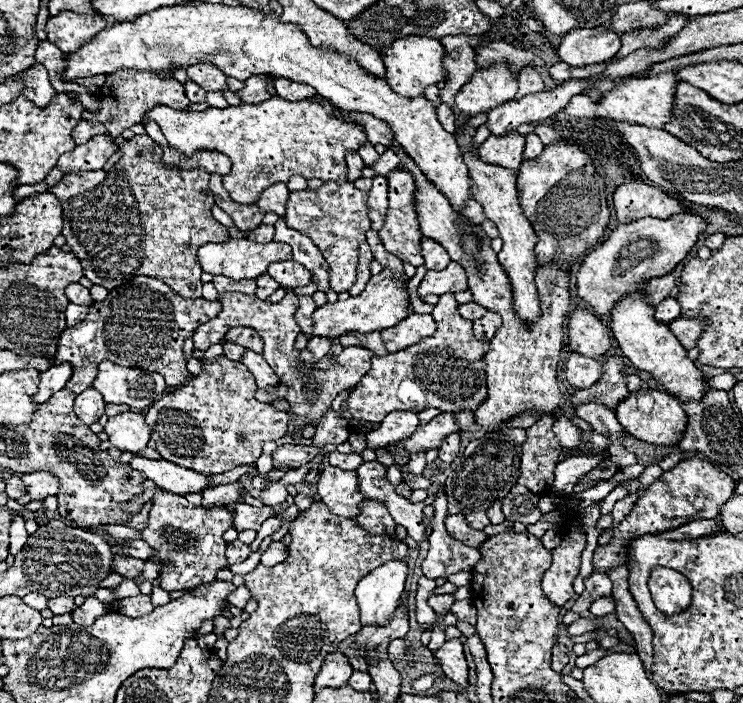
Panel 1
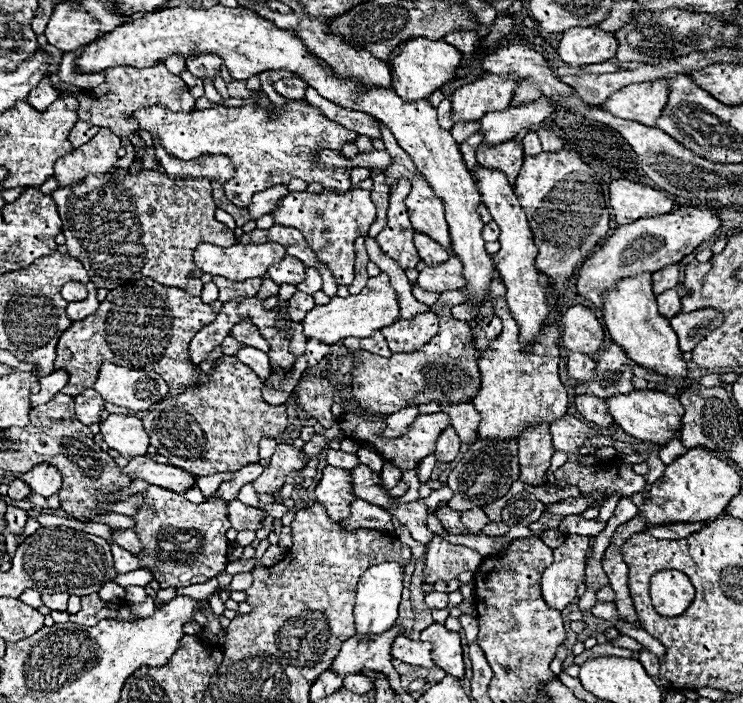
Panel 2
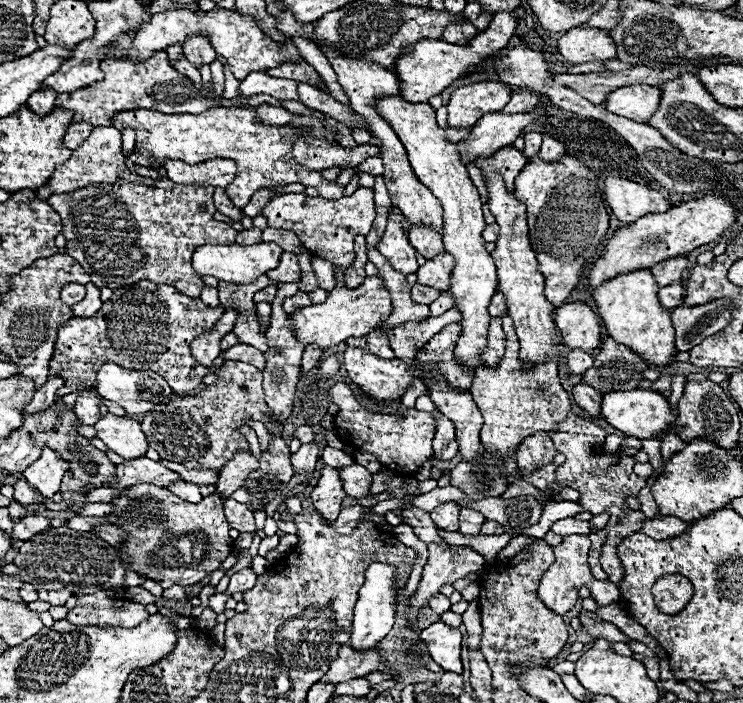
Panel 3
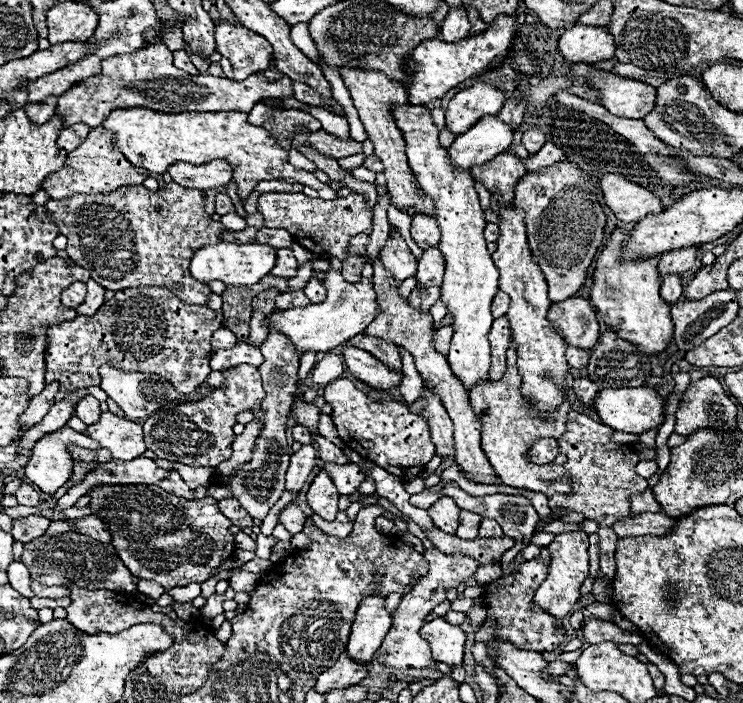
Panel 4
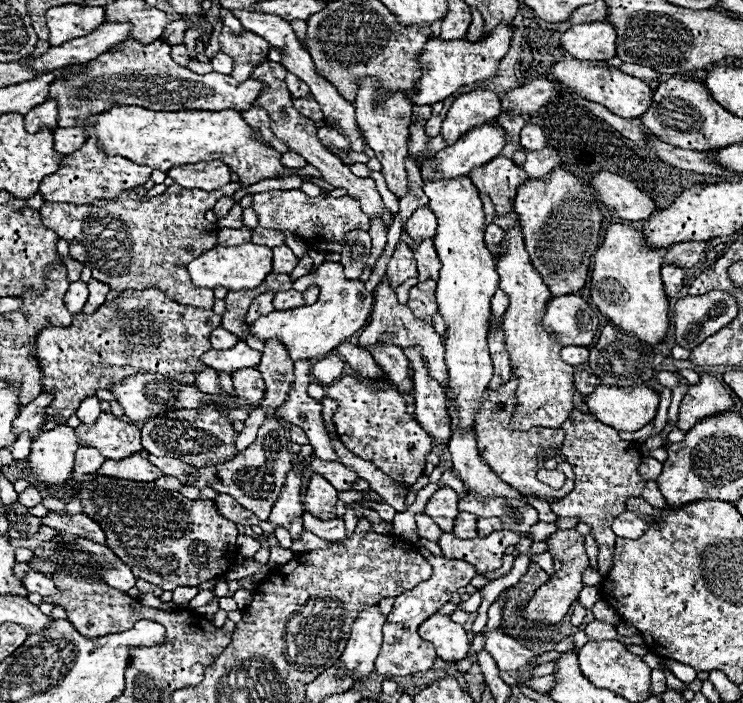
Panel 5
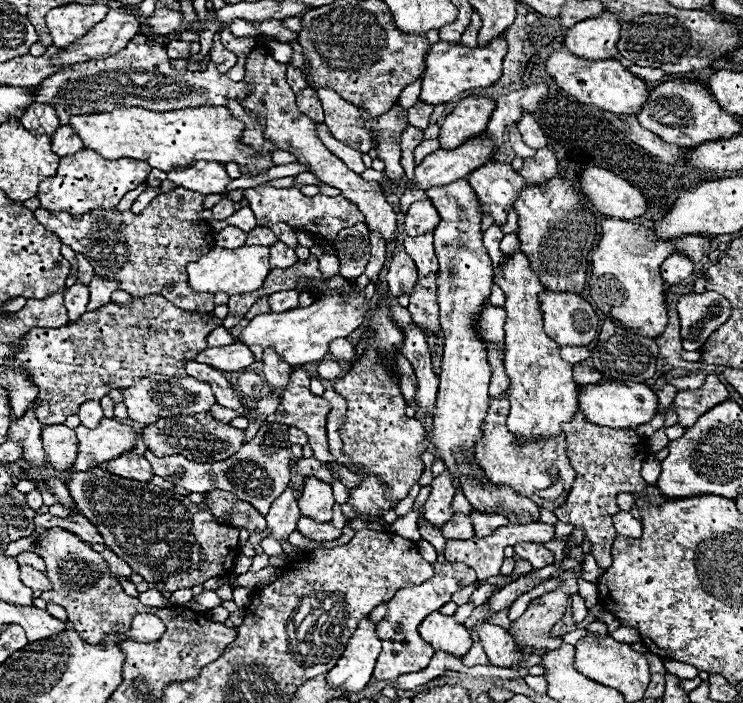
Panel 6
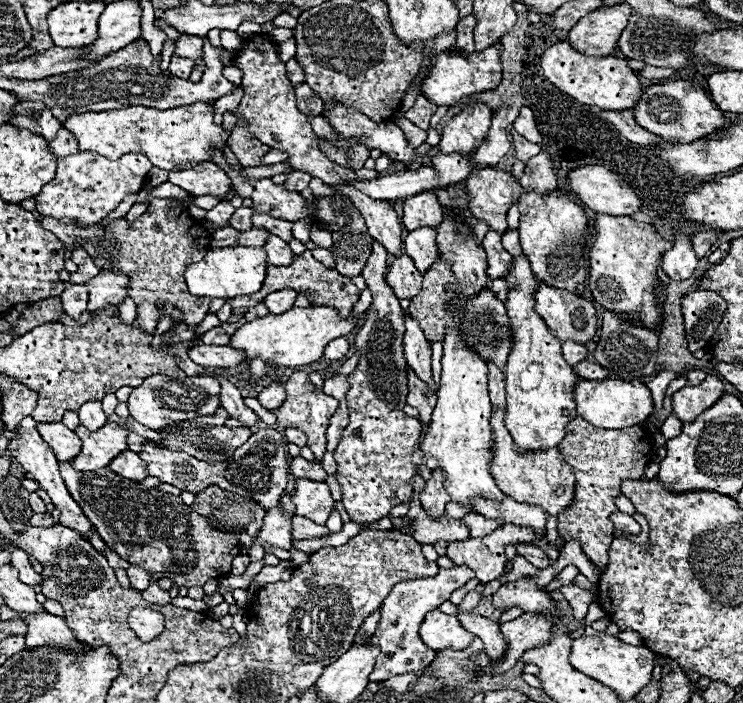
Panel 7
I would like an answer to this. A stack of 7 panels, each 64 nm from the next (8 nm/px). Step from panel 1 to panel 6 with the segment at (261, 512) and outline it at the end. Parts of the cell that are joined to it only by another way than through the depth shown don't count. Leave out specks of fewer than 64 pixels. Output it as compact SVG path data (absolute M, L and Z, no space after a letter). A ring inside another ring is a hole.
M222 490L208 492L204 498L204 508L238 530L246 528L248 532L254 534L266 528L266 518L260 512L256 512L252 504L232 496L232 492L222 492Z

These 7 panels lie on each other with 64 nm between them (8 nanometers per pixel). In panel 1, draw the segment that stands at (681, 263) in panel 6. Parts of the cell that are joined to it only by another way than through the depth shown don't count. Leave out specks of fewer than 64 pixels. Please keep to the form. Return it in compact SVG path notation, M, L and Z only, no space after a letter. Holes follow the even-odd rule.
M666 296L658 306L656 306L656 318L664 320L664 324L670 324L674 318L680 316L680 304L674 296Z

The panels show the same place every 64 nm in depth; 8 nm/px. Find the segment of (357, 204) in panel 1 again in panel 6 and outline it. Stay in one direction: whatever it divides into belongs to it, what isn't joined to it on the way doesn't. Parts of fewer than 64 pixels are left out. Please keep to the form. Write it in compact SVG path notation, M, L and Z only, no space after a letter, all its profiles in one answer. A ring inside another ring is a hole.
M262 184L258 188L244 188L244 198L250 202L250 208L252 208L252 212L254 212L256 220L260 224L286 222L292 228L308 230L308 232L312 232L312 236L326 238L330 242L336 238L340 228L348 228L352 224L366 222L364 216L360 214L360 210L356 208L356 204L352 204L344 196L334 196L332 198L332 196L316 194L312 198L308 198L296 188L274 188L270 184Z

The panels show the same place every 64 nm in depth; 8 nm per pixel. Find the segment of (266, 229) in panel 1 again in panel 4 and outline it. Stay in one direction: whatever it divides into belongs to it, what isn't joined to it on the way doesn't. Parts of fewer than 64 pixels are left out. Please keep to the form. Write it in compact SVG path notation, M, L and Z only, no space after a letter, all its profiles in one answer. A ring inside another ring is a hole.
M246 226L244 230L240 230L240 232L232 232L232 230L228 230L228 232L224 232L220 238L224 240L224 242L234 242L234 244L248 244L248 242L254 242L252 240L252 236L256 234L256 228L254 226Z

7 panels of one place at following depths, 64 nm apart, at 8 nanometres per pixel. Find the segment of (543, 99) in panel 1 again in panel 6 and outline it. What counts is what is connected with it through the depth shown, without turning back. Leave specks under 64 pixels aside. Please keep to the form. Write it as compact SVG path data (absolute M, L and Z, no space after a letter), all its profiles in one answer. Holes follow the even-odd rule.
M486 134L478 136L478 140L468 140L468 144L462 144L452 152L436 150L430 156L426 156L420 166L416 166L414 188L428 190L432 186L444 186L462 180L472 170L486 164L490 154L492 142Z

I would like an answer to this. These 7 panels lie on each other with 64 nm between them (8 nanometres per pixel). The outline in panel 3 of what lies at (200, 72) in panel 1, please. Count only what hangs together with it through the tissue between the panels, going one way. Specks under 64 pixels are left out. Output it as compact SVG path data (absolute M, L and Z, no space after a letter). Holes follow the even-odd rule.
M192 34L184 40L184 54L196 68L200 64L210 64L218 58L212 42L202 34Z

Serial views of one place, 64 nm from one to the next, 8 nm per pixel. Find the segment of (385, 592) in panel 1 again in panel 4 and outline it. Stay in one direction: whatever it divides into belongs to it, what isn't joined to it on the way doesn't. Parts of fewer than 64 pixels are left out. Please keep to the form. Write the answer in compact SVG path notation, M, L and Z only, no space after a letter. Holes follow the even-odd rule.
M370 596L362 600L346 648L350 660L368 666L374 660L374 654L380 648L390 624L392 618L384 610L384 596Z

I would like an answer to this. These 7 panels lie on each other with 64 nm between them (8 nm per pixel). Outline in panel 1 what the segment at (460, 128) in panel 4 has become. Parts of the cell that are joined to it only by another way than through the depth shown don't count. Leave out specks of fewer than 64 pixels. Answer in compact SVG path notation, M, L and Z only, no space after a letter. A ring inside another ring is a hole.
M504 64L476 70L472 80L454 96L458 110L474 118L486 110L498 108L504 102L510 102L516 96L516 78L518 76L512 74Z

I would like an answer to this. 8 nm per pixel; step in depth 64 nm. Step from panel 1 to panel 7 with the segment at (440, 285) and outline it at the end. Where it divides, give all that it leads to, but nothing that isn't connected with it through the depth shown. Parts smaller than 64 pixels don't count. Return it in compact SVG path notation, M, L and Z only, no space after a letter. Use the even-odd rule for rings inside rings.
M422 226L418 230L412 230L406 234L404 244L406 244L406 254L416 262L416 268L424 274L430 264L436 262L438 258L438 248L436 248L436 228L432 226Z

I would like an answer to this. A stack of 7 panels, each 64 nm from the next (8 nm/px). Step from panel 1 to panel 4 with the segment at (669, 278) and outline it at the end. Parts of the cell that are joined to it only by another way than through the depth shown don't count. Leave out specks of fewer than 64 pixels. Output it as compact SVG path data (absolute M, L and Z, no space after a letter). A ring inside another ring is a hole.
M688 246L688 248L678 248L678 250L670 250L664 256L660 256L660 280L664 278L664 272L678 272L684 274L686 270L690 270L696 262L696 252L698 246Z

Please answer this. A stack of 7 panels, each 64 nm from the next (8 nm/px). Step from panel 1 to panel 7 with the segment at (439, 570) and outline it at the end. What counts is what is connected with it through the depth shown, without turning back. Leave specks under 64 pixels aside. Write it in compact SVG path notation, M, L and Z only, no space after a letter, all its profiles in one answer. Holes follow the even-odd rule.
M456 566L450 570L440 568L436 576L406 580L396 584L396 588L392 588L392 592L388 594L388 600L384 600L382 604L382 616L378 620L376 632L372 634L372 644L380 648L380 654L376 656L376 666L370 676L370 682L384 682L398 674L424 670L434 660L436 652L428 648L418 636L424 616L432 608L438 608L442 602L446 602L454 590L462 588L472 578L474 578L474 572L468 566Z

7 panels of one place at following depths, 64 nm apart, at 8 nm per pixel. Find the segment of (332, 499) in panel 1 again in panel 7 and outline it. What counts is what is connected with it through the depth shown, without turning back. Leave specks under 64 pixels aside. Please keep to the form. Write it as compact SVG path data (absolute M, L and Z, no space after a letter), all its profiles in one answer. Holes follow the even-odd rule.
M300 478L294 484L290 500L294 504L296 516L304 516L316 524L326 524L330 512L334 510L334 500L326 482Z

